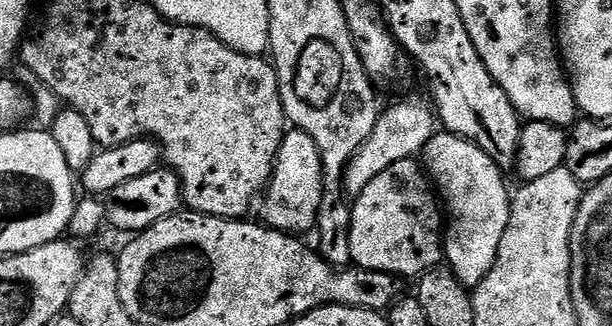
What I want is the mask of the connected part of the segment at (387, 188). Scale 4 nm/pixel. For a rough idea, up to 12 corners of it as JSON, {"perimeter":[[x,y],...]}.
{"perimeter":[[418,160],[351,205],[360,269],[418,278],[444,260],[445,213]]}

